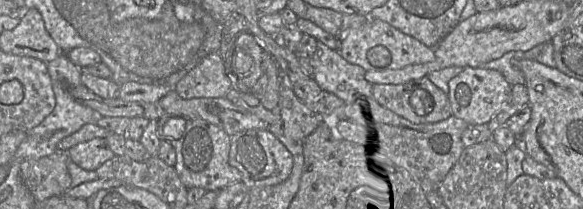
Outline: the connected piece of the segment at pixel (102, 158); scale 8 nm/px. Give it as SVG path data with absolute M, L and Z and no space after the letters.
M93 138L80 142L67 150L69 160L85 170L95 171L100 165L114 157L105 138Z

